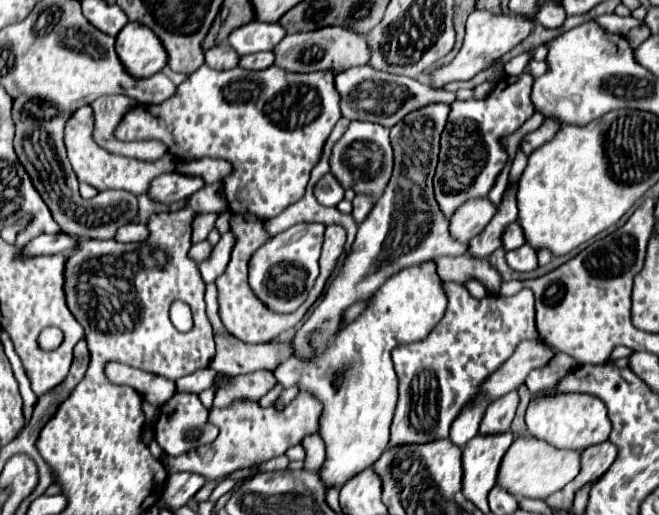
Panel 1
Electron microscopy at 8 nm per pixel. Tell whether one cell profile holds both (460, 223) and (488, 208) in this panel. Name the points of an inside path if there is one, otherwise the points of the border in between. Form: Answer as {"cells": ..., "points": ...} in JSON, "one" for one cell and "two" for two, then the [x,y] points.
{"cells":"one","points":[[461,220]]}

